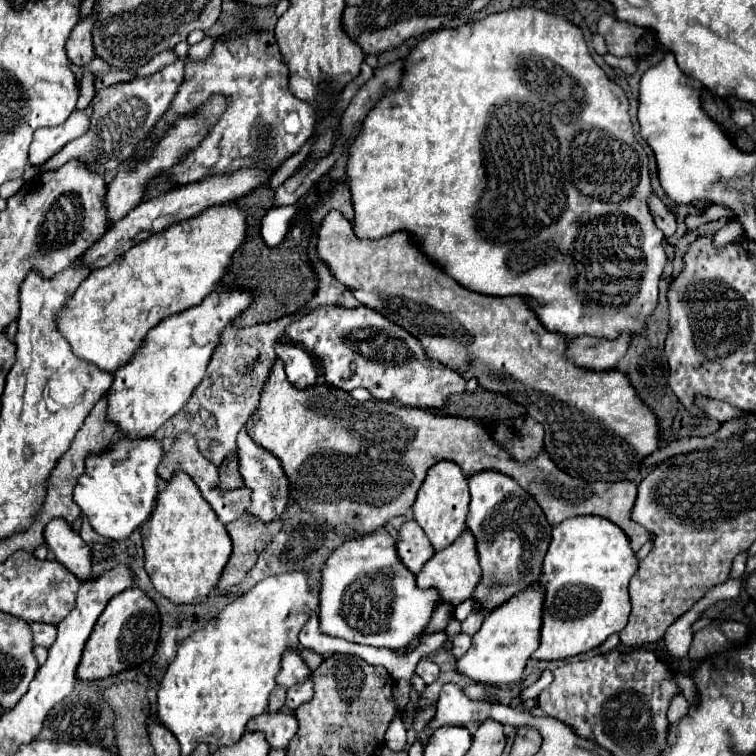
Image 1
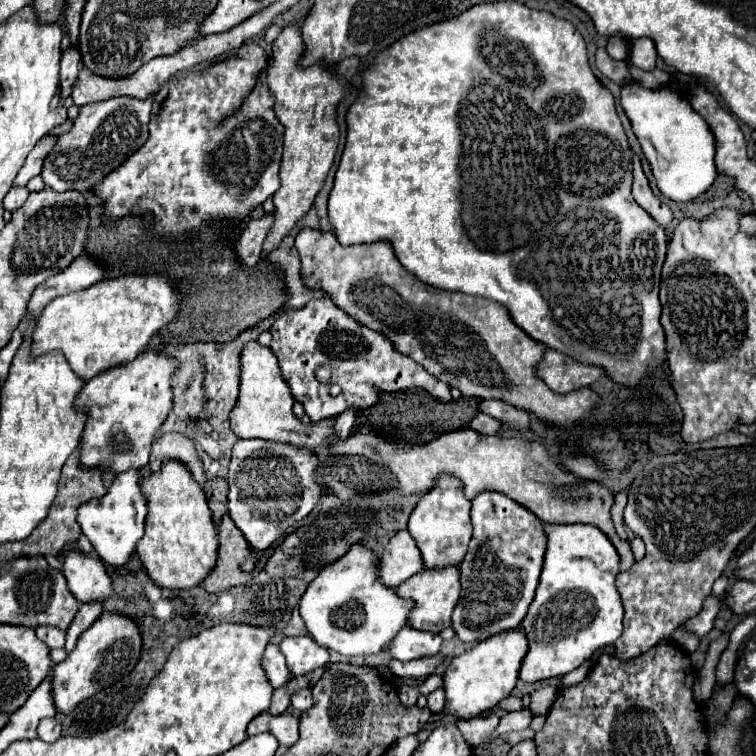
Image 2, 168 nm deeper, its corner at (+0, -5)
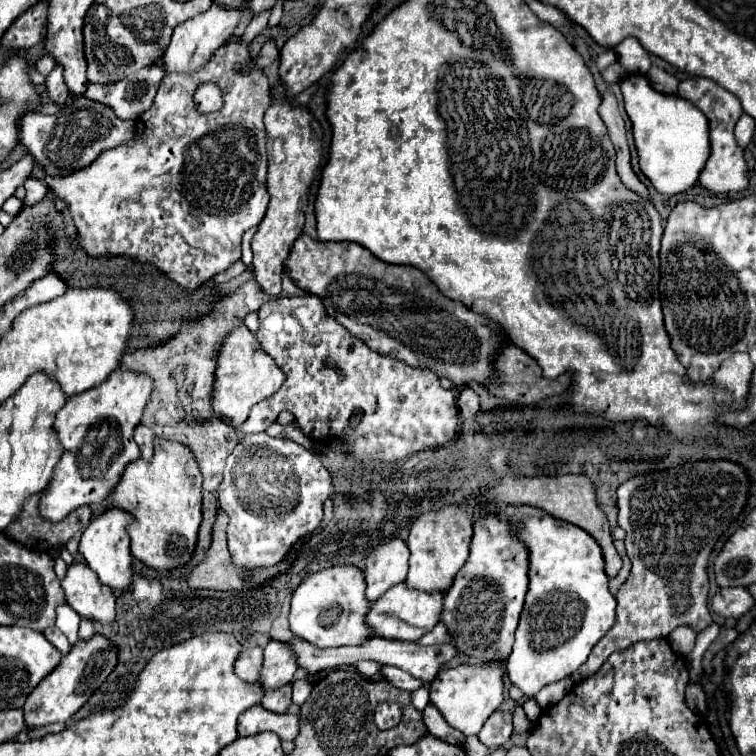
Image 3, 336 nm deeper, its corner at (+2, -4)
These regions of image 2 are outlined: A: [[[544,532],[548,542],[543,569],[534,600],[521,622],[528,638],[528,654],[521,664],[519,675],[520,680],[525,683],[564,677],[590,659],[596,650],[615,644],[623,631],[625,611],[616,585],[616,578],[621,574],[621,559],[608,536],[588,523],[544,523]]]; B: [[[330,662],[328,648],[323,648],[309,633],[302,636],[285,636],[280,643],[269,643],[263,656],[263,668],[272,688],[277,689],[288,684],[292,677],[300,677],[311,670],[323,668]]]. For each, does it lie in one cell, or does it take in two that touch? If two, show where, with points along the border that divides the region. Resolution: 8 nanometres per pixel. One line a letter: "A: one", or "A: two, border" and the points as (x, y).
A: one
B: two, border (279, 643), (278, 647), (293, 675)

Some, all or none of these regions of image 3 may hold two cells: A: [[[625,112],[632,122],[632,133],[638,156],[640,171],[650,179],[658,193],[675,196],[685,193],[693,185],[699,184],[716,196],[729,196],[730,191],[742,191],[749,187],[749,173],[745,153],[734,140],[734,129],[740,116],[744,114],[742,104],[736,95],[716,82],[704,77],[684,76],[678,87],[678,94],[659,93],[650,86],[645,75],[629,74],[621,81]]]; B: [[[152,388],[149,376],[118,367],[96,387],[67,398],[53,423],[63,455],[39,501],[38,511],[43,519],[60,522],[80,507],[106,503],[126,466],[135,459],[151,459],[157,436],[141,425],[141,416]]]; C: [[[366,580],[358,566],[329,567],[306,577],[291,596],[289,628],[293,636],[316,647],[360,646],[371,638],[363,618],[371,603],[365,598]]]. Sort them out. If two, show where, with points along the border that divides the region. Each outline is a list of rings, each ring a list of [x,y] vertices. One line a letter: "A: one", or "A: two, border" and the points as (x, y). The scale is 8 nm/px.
A: two, border (676, 94), (689, 100), (706, 117), (708, 124), (709, 155), (699, 171), (697, 183)
B: two, border (140, 424), (133, 429), (133, 439), (139, 449), (140, 457)
C: one

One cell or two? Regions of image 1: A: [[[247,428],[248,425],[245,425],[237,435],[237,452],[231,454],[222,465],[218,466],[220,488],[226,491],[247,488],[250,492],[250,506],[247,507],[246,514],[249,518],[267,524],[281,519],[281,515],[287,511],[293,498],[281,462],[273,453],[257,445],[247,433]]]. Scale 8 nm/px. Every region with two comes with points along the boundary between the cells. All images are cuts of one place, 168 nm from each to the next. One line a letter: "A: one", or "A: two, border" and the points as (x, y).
A: two, border (236, 453), (237, 472), (243, 486)

